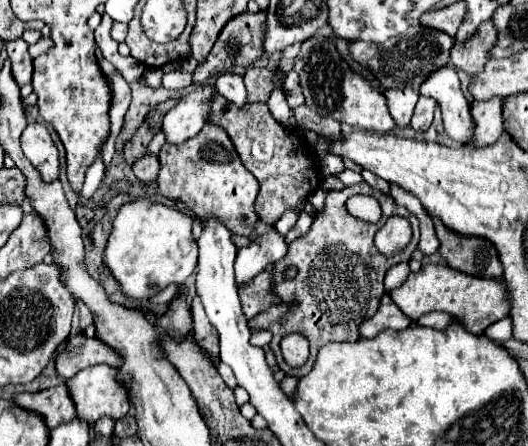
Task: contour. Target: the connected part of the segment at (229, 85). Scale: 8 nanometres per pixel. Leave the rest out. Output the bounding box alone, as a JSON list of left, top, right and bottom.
[217,73,245,105]

